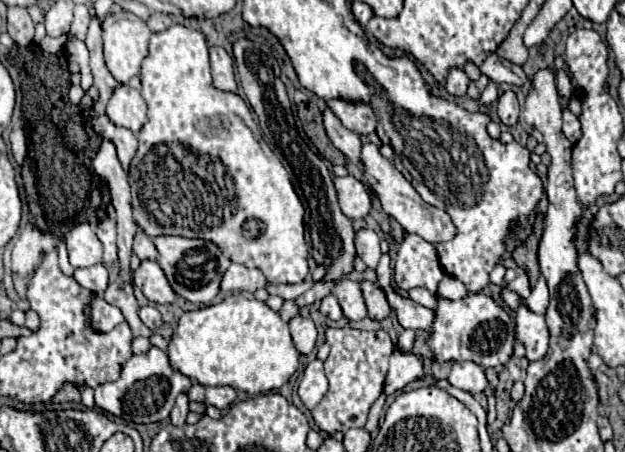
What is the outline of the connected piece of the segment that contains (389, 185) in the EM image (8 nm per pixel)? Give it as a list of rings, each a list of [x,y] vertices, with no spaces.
[[[362,143],[360,151],[360,161],[364,165],[364,181],[374,189],[374,193],[380,199],[382,209],[392,215],[408,233],[416,233],[422,239],[430,243],[440,243],[448,241],[454,237],[454,223],[446,211],[430,207],[428,203],[422,201],[422,197],[414,191],[414,187],[404,179],[404,175],[380,153],[380,149],[374,143]]]

